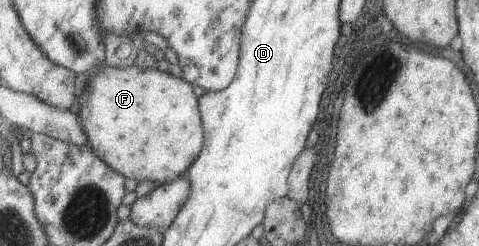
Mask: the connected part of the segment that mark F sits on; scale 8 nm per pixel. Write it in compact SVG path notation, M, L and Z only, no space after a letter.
M103 65L89 76L83 93L78 97L79 120L87 132L89 145L111 168L127 178L139 182L160 182L165 184L177 180L193 166L202 153L206 141L200 97L195 88L184 77L177 78L168 71L155 68L141 68L131 65L123 68Z

